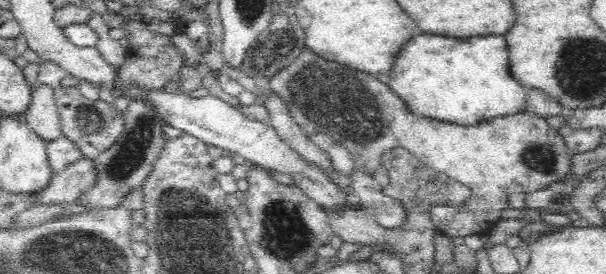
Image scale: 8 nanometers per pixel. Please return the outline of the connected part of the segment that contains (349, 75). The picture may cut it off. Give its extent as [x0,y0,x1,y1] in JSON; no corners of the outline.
[268,46,580,238]

